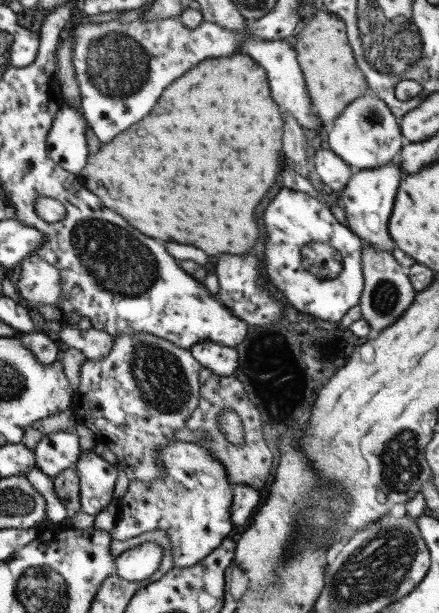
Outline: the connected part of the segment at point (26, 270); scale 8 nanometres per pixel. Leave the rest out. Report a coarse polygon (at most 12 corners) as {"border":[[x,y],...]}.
{"border":[[38,256],[20,261],[16,292],[29,307],[61,310],[58,270]]}

